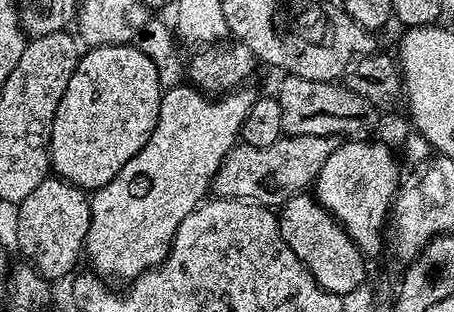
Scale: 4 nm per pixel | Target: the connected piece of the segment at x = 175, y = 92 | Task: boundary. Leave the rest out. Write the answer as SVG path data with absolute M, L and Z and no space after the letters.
M184 83L162 92L159 119L155 131L151 131L151 139L143 143L143 147L122 167L119 175L111 179L111 183L92 194L89 203L91 223L83 250L87 261L89 257L93 264L90 265L92 272L105 279L114 277L117 281L132 283L140 273L164 261L175 231L179 231L179 223L183 223L183 219L187 219L187 215L206 200L223 159L238 144L243 119L247 119L247 111L251 111L259 96L258 90L249 88L238 87L220 95L210 95Z

